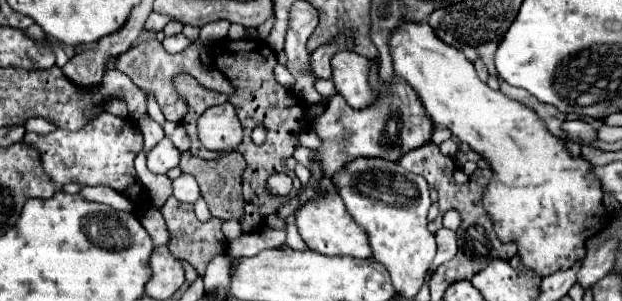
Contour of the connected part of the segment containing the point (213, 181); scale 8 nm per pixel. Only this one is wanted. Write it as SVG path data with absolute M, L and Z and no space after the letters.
M187 151L187 153L181 155L179 169L183 173L191 173L199 181L201 195L207 201L213 217L219 217L223 221L243 217L243 205L245 203L243 203L243 195L241 195L241 175L245 171L245 159L239 151L229 151L215 161L203 161L203 159L199 159L199 157L195 157L193 153Z

